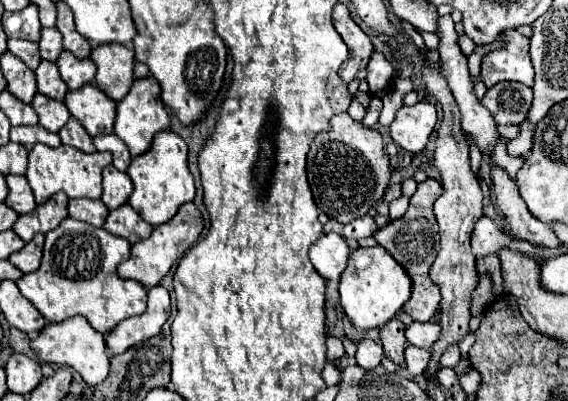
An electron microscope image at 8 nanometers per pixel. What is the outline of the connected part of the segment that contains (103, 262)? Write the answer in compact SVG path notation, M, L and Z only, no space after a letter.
M65 218L45 236L39 270L23 274L17 280L17 286L47 322L83 316L97 332L107 334L121 320L139 316L147 308L147 288L137 280L123 280L117 276L117 264L125 260L129 250L129 240L87 222Z

